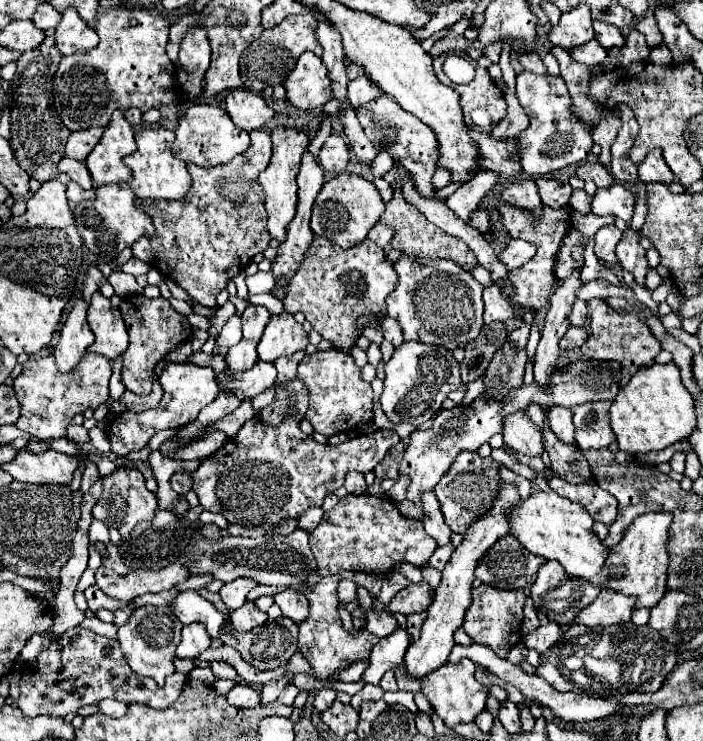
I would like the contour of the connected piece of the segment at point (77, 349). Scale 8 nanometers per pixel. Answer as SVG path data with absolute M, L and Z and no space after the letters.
M77 299L77 303L73 305L71 313L67 315L61 327L61 337L53 353L57 367L63 373L71 373L79 365L79 359L87 353L89 345L95 341L93 333L89 331L85 315L87 315L87 303L83 299Z

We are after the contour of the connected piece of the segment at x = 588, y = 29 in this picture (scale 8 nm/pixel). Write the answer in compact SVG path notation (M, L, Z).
M579 5L573 11L563 13L559 23L549 31L549 41L567 51L581 43L587 43L589 39L593 39L593 27L587 5Z

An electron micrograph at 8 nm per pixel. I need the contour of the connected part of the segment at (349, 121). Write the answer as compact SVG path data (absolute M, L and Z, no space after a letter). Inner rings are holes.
M345 105L343 111L339 113L339 121L343 125L343 131L347 135L347 141L349 141L349 147L351 151L357 155L357 159L361 163L371 163L377 155L377 149L375 145L367 139L367 135L363 133L363 127L359 127L359 121L357 121L357 115L353 111L351 105Z

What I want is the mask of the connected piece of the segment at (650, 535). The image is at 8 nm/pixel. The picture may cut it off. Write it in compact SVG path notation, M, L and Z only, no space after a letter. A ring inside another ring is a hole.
M643 513L639 515L631 527L627 527L623 539L611 547L611 555L607 557L607 565L625 565L625 573L621 579L607 583L609 589L619 591L623 595L635 595L637 607L655 607L659 599L665 595L667 585L667 567L669 567L669 525L673 517L671 513Z

